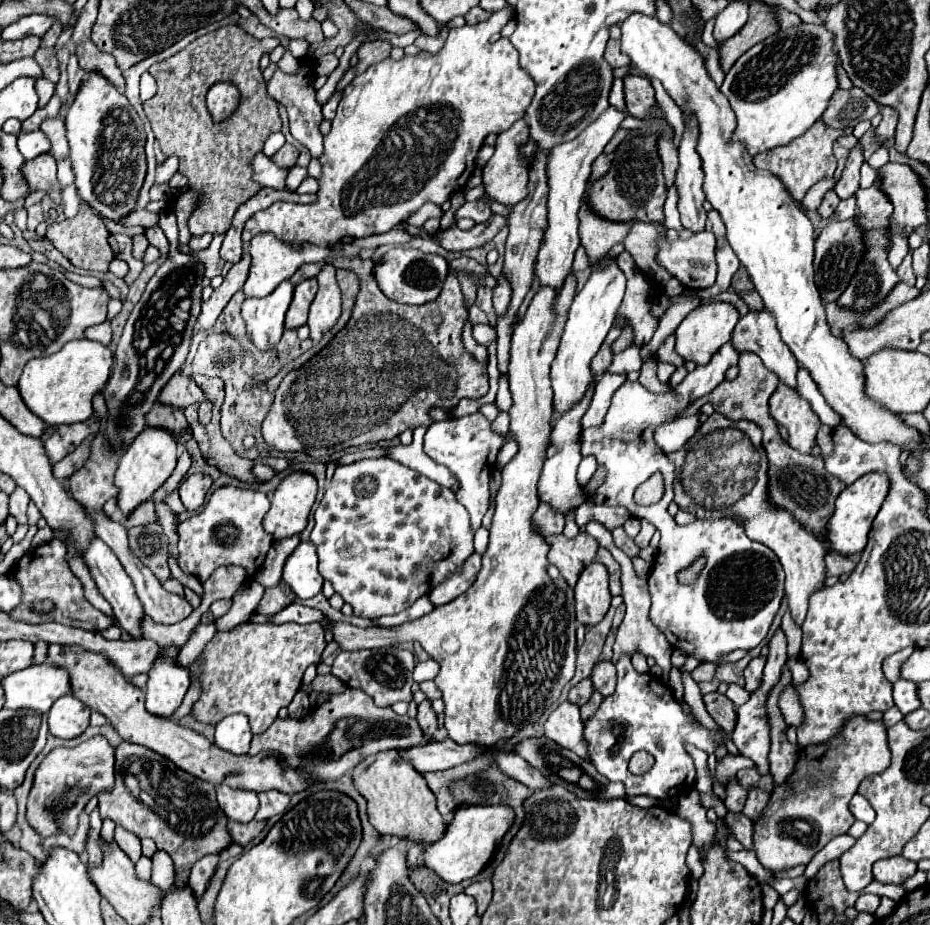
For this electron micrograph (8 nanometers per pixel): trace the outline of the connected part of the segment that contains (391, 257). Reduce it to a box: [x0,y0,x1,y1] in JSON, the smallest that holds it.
[374,247,448,305]

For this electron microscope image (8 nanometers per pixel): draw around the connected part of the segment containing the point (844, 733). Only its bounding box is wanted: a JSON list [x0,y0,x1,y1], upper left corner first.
[754,715,890,871]

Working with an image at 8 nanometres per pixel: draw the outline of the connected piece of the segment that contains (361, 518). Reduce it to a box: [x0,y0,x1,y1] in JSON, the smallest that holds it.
[310,457,474,619]

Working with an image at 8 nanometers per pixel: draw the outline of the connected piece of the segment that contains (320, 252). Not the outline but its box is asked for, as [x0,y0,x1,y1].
[242,233,334,297]

